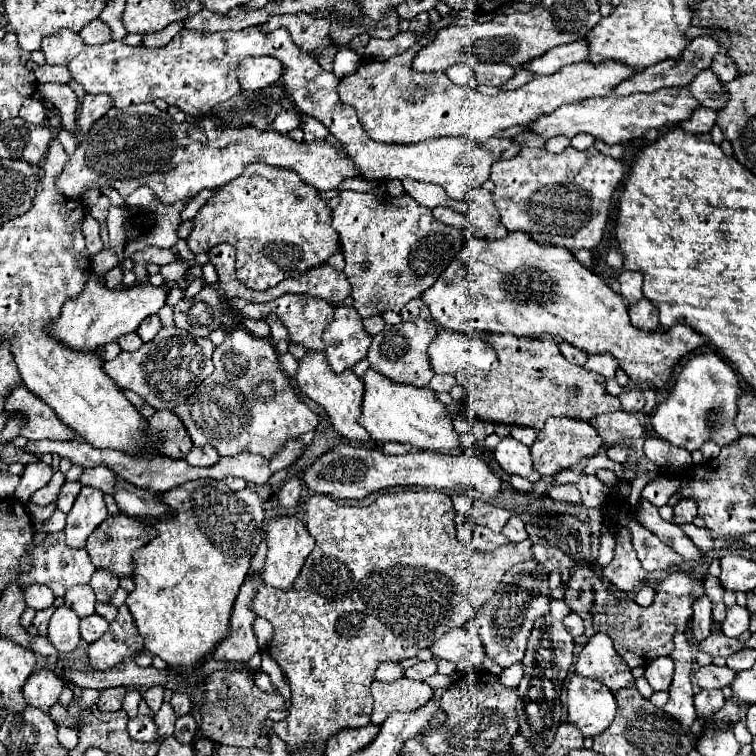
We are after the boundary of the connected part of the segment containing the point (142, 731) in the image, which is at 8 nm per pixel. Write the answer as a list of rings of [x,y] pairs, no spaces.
[[[137,715],[129,719],[129,735],[135,741],[155,741],[157,739],[157,725],[153,723],[151,717]]]

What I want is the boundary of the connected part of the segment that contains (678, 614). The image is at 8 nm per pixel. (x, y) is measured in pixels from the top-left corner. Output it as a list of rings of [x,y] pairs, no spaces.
[[[579,567],[571,575],[565,603],[585,621],[587,639],[595,633],[607,633],[619,657],[633,669],[673,651],[673,635],[687,629],[693,615],[691,603],[703,595],[701,581],[703,577],[695,573],[673,573],[661,583],[659,591],[655,593],[655,601],[649,607],[639,607],[633,599],[619,599],[605,589],[591,567]]]

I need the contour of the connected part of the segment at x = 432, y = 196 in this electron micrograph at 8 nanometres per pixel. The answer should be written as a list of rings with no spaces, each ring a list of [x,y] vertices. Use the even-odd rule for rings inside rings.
[[[403,179],[401,181],[405,191],[419,203],[425,205],[429,209],[437,206],[451,207],[454,211],[464,214],[467,211],[467,204],[464,201],[453,201],[447,197],[445,189],[439,185],[431,185],[431,183],[419,183],[419,181],[411,181],[411,179]]]

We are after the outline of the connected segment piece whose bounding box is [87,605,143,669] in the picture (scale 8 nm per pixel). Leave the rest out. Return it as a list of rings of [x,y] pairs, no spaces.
[[[123,605],[119,607],[115,621],[109,623],[109,631],[101,639],[89,643],[87,665],[91,669],[111,669],[113,665],[125,659],[133,659],[141,651],[143,651],[141,635],[133,625],[129,609]]]

